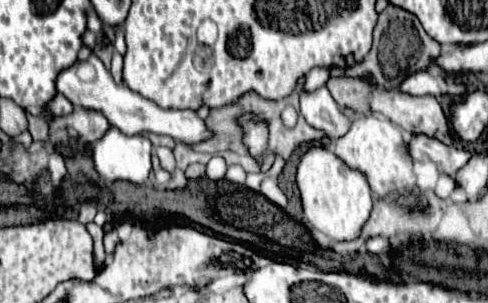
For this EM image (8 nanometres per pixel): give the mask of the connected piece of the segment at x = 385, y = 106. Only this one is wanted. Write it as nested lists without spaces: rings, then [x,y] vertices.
[[[337,77],[337,79],[329,79],[327,81],[327,89],[333,95],[333,99],[339,105],[347,105],[351,109],[355,109],[357,113],[383,113],[385,117],[389,117],[393,123],[401,125],[405,131],[409,133],[425,133],[427,137],[439,139],[445,145],[451,145],[455,135],[451,131],[449,119],[443,113],[443,107],[439,105],[439,101],[433,95],[425,95],[425,97],[413,97],[413,95],[405,95],[399,91],[385,91],[385,89],[377,89],[377,87],[369,87],[365,81],[361,79],[351,79],[351,77]]]

